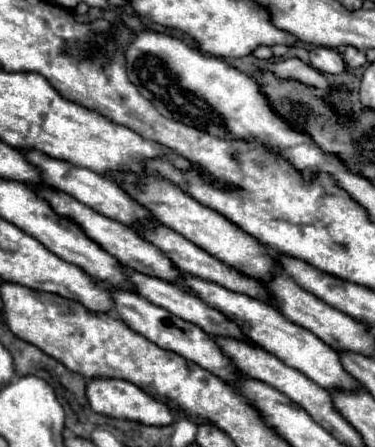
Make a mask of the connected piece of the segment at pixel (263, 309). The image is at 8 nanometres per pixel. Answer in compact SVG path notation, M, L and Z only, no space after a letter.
M184 274L180 278L180 286L188 294L204 300L204 304L208 304L210 308L216 308L218 312L228 316L228 320L236 322L238 328L242 330L242 334L250 342L254 342L260 348L264 348L266 352L270 352L272 356L282 360L286 366L300 370L310 380L314 380L318 386L322 386L326 390L332 390L332 388L356 390L358 388L358 382L348 372L344 372L344 368L342 368L342 364L338 360L338 352L334 352L328 344L324 344L318 336L308 332L306 328L288 322L276 308L272 308L264 300L258 300L258 298L252 298L252 296L246 296L246 294L240 294L240 292L226 290L220 284L212 284L208 280L202 280L202 278L196 278L196 276L190 276L190 274L188 276Z

